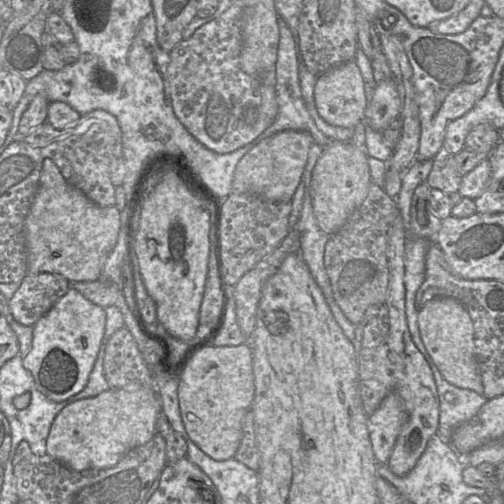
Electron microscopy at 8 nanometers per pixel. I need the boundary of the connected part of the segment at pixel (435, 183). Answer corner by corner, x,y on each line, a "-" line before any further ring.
441,149
432,159
433,166
426,183
446,194
458,192
462,176
454,165
453,154

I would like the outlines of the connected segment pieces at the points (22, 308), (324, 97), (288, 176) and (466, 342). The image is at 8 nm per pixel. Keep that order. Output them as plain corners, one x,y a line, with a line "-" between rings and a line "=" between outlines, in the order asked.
44,272
26,275
8,300
11,318
19,324
33,326
70,287
71,283
58,274
=
354,61
345,62
319,74
314,86
314,101
318,115
331,125
353,129
360,122
365,126
369,125
365,119
368,105
366,82
=
284,130
262,140
237,163
232,191
255,195
271,202
290,202
301,182
309,150
314,144
313,136
300,130
=
451,297
430,300
419,310
418,325
422,342
444,379
456,387
483,395
483,384
475,358
474,326
462,303

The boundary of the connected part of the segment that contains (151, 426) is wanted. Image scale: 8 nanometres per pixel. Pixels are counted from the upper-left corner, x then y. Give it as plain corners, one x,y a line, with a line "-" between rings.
143,385
109,388
94,397
74,401
55,417
46,441
47,455
78,472
113,467
130,450
156,435
160,412
157,393

